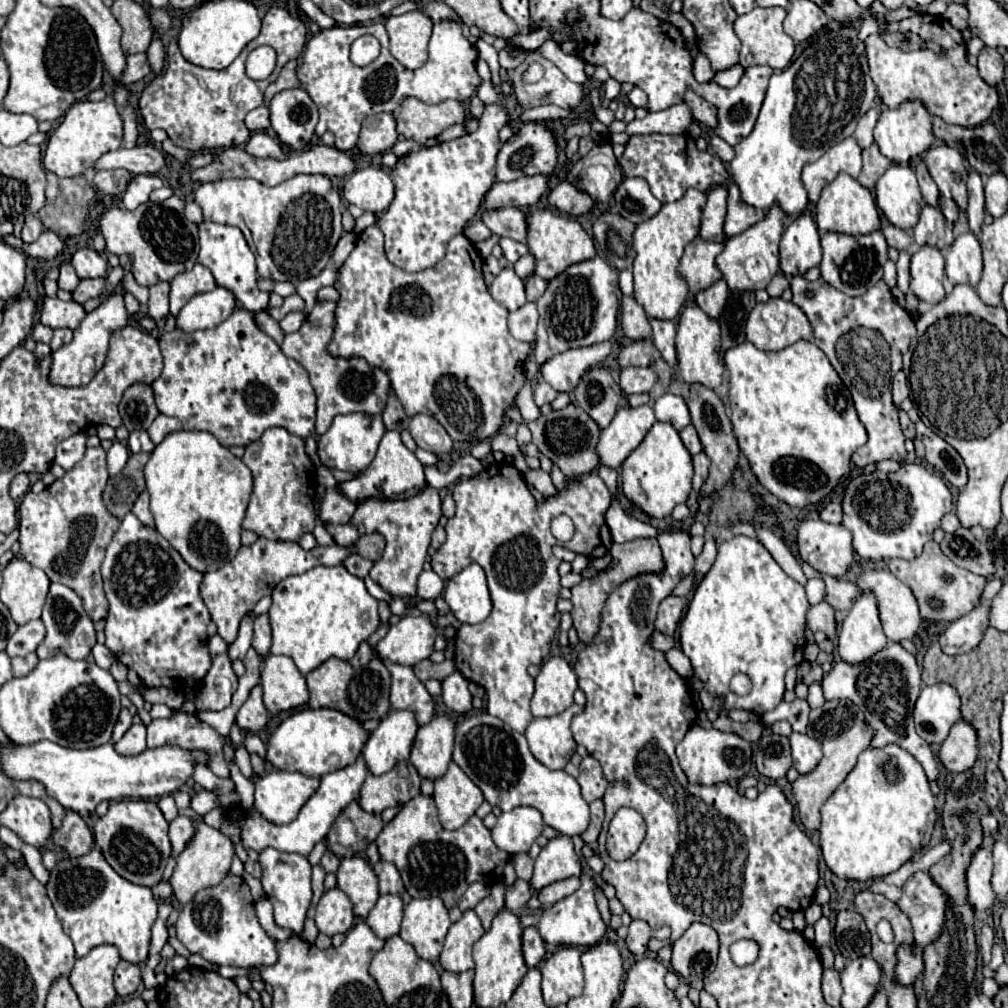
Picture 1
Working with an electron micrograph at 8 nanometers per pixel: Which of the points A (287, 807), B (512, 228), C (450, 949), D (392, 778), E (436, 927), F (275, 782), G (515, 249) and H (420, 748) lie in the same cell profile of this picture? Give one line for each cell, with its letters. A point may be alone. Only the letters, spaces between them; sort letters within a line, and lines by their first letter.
A F
B
C
D
E
G
H

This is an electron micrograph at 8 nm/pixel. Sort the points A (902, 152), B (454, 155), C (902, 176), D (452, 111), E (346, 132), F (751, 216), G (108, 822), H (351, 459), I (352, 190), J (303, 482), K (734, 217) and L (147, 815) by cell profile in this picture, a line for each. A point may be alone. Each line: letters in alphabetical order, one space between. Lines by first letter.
A
B
C
D
E
F K
G L
H
I
J

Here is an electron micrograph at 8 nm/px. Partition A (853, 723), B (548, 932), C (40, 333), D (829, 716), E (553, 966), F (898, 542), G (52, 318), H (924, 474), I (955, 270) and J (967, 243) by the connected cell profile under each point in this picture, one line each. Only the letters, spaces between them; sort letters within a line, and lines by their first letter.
A D
B
C
E
F H
G
I J

